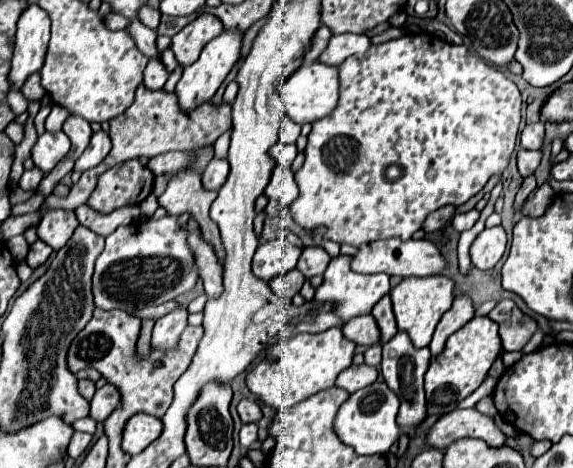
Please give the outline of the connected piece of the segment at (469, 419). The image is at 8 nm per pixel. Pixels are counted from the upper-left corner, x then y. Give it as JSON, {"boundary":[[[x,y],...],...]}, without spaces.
{"boundary":[[[475,408],[455,410],[443,416],[429,432],[429,444],[433,448],[447,448],[459,438],[481,438],[491,448],[505,446],[505,434],[497,428],[493,418],[477,412]]]}

